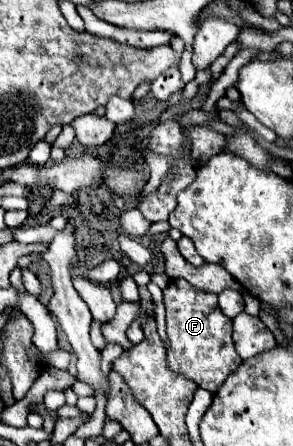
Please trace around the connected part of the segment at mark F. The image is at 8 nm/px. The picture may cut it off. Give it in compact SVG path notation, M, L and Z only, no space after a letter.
M170 280L164 288L164 306L166 306L166 332L168 332L168 368L194 380L200 388L216 392L224 384L226 376L236 372L242 364L234 342L232 342L232 320L222 314L218 308L216 294L206 294L196 290L186 280Z

